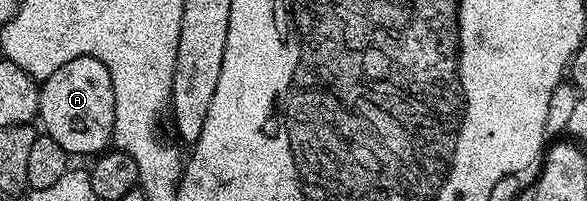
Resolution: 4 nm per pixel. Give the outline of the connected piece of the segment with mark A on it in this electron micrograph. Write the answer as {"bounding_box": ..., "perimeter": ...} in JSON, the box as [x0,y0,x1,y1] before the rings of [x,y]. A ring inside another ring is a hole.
{"bounding_box":[39,56,114,156],"perimeter":[[[82,56],[62,64],[58,72],[47,75],[39,83],[39,125],[43,133],[49,134],[69,156],[76,154],[99,155],[109,149],[114,128],[114,84],[110,72],[102,60]]]}

